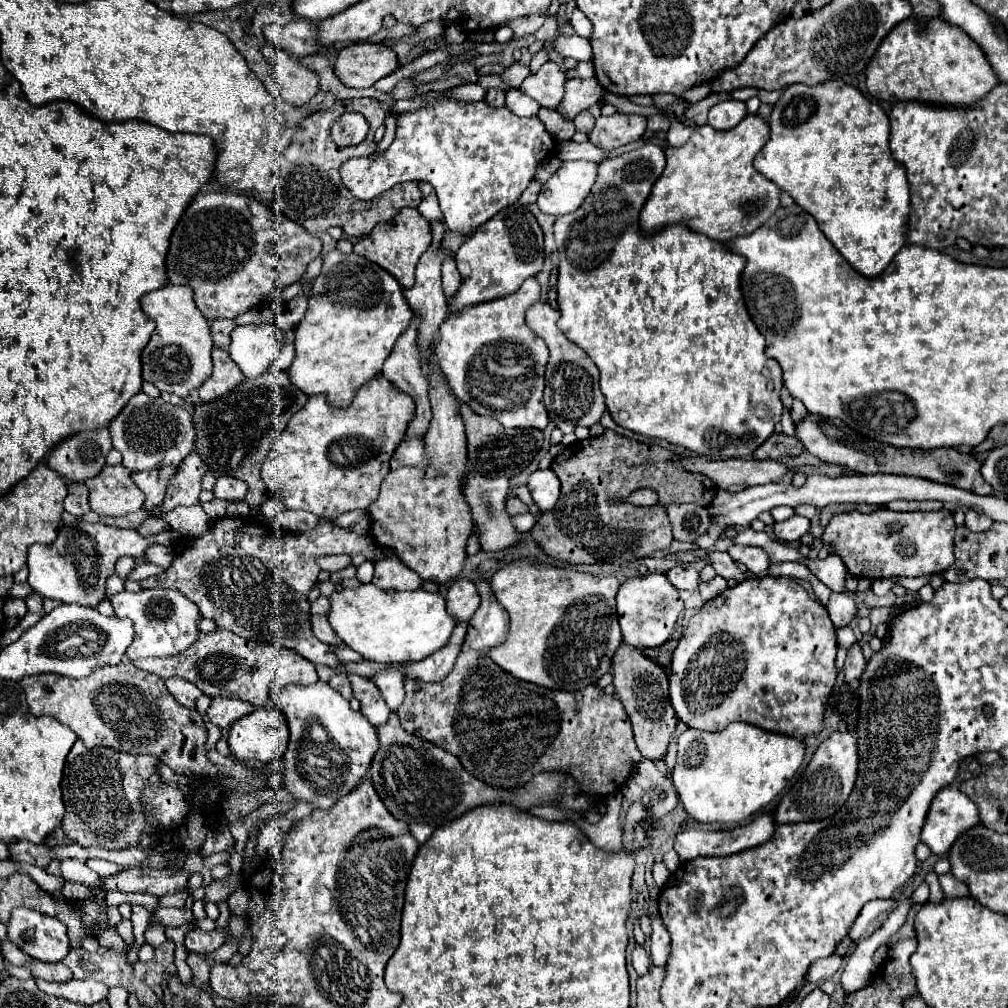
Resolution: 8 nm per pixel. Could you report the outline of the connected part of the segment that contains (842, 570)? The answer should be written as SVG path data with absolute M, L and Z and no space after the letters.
M829 555L825 559L809 559L805 563L811 573L823 581L831 591L845 591L845 577L847 577L847 567L837 555Z

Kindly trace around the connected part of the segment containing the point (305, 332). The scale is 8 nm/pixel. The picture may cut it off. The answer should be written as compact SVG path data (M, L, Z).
M335 249L323 255L323 271L313 283L309 309L295 327L295 359L287 369L289 381L305 395L325 393L327 403L333 407L349 405L353 393L381 373L391 347L395 345L397 337L409 327L411 317L413 311L409 311L401 285L385 269L357 253L341 253Z

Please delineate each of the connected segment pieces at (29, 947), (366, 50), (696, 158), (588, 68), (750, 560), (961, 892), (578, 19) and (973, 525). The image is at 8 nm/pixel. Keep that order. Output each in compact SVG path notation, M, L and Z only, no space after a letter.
M15 907L7 923L7 939L21 951L39 961L63 961L69 953L67 927L43 913L27 907Z
M381 43L343 47L333 59L333 71L345 87L371 87L397 69L397 55Z
M747 115L737 127L733 127L729 131L715 131L709 125L701 125L693 131L689 143L685 143L683 147L669 147L669 143L667 143L665 171L653 185L649 199L645 201L645 207L641 209L641 219L639 219L641 233L655 235L657 231L661 231L673 223L685 223L691 231L703 233L709 239L715 239L721 243L735 239L737 235L753 233L779 207L781 191L777 189L775 183L765 179L753 167L753 157L765 147L767 141L769 141L767 121L761 119L759 115Z
M591 61L579 63L577 69L569 69L569 71L567 71L567 79L569 79L569 77L595 77L593 63L591 63Z
M731 545L727 553L733 557L733 561L747 565L753 575L763 575L763 561L769 561L769 555L763 549L749 545Z
M951 873L939 875L939 883L941 883L941 887L943 887L943 891L945 891L945 895L949 899L953 899L953 897L969 897L971 895L967 885L961 883L959 879L955 879Z
M579 9L573 11L573 15L571 15L571 25L573 25L573 29L575 29L575 33L577 33L579 37L589 39L591 33L593 33L593 25L591 25L591 21L589 21L589 19L585 17L585 13L579 11Z
M967 509L967 513L965 513L965 527L969 531L981 533L981 531L987 531L991 525L993 525L993 519L989 519L987 515L981 515L981 513L973 511L973 509Z

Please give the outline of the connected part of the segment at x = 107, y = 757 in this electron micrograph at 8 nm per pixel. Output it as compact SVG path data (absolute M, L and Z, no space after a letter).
M81 741L73 745L63 769L63 831L83 847L99 845L105 849L125 849L137 845L145 829L139 793L147 783L157 783L157 759L151 755L129 755L107 747L85 747Z

